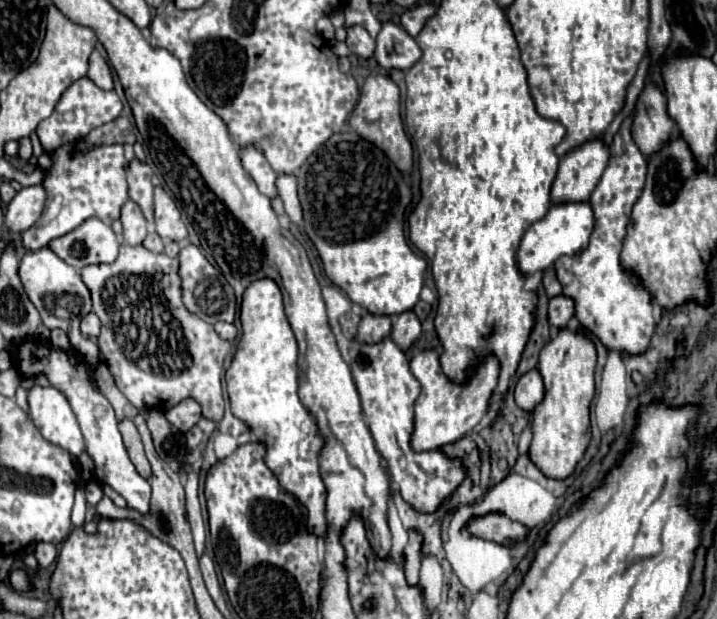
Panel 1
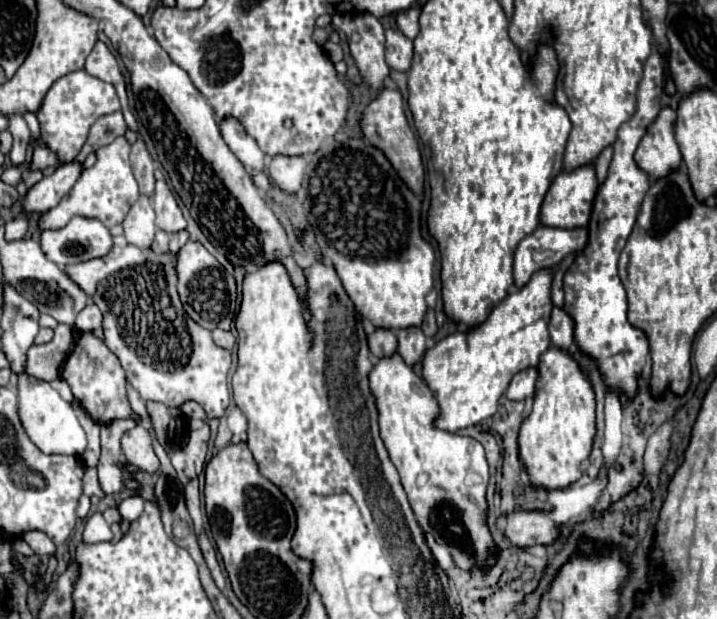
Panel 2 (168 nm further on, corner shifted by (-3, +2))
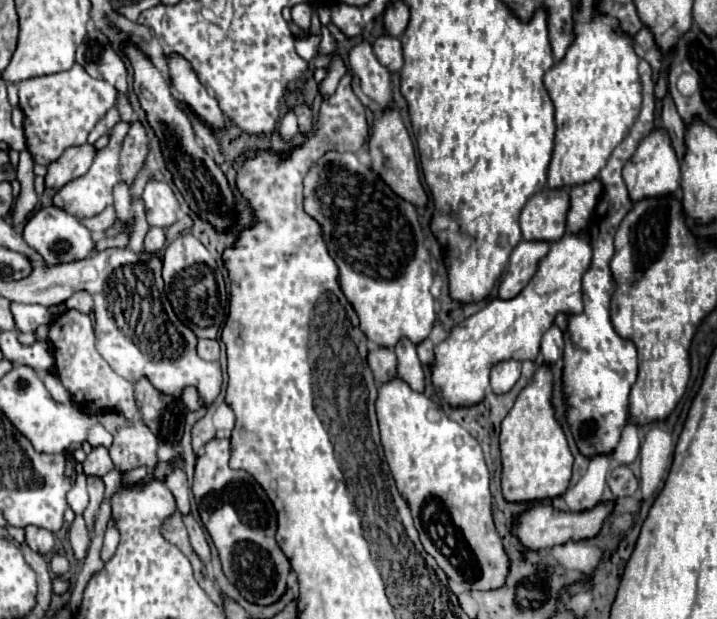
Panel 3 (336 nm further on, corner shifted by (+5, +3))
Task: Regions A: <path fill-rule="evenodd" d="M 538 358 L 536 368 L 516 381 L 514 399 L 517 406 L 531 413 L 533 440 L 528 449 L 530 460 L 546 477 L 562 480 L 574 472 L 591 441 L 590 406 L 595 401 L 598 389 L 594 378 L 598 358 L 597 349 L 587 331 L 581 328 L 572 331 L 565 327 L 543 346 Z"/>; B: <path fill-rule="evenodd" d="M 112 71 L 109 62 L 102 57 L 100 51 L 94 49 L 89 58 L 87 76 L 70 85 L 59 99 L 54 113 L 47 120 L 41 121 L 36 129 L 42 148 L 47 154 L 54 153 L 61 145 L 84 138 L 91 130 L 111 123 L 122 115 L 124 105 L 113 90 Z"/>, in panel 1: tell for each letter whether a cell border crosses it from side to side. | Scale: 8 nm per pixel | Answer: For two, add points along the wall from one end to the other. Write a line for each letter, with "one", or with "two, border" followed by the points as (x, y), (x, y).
A: two, border (537, 368), (543, 381), (544, 394), (531, 413)
B: two, border (86, 77), (90, 78), (99, 87), (112, 90)

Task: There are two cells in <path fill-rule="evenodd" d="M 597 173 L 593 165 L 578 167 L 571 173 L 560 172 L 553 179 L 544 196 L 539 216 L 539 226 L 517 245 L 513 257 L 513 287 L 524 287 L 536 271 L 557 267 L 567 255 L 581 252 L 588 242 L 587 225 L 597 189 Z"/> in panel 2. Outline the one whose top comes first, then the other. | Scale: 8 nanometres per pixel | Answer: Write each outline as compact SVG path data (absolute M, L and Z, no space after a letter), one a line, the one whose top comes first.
M593 165L578 167L571 173L562 170L557 178L553 179L553 183L544 196L540 209L539 225L566 229L587 228L596 192L599 188L596 175Z
M539 225L530 235L527 235L517 245L513 257L513 287L521 289L524 287L536 271L544 268L557 267L567 255L581 252L586 248L588 242L587 228L555 228Z

